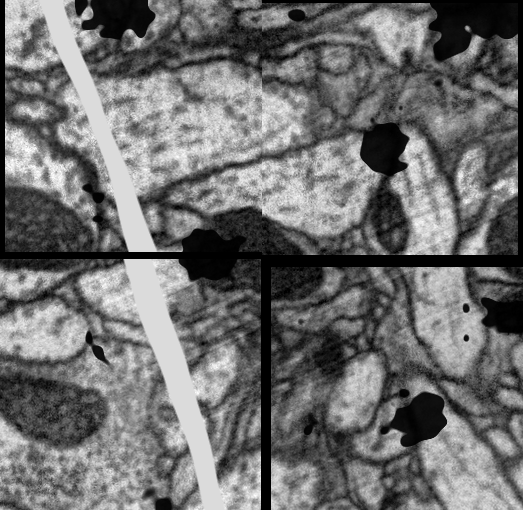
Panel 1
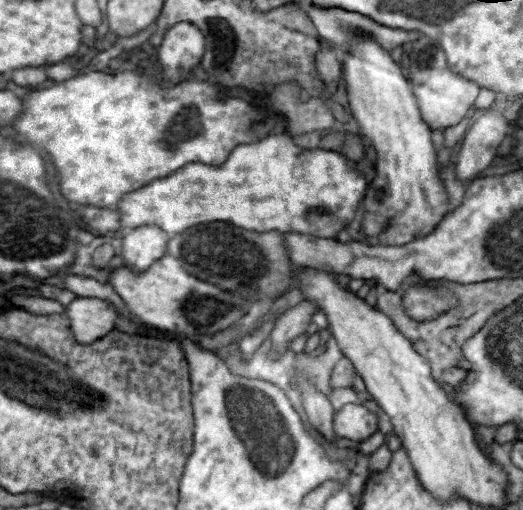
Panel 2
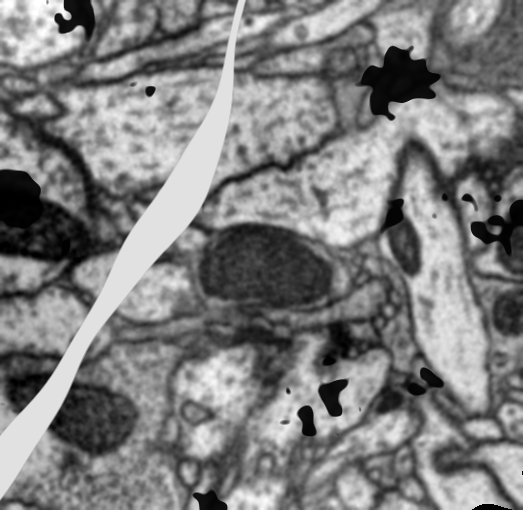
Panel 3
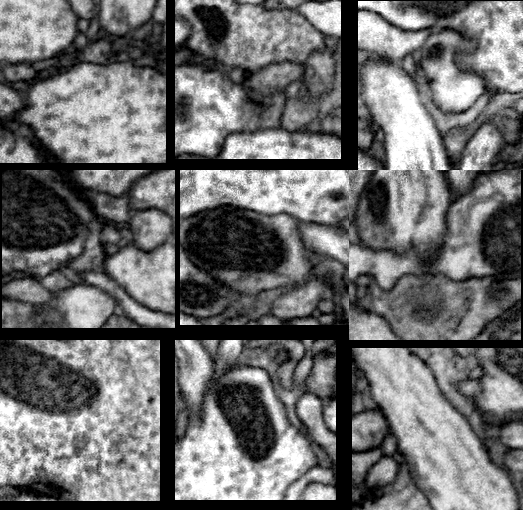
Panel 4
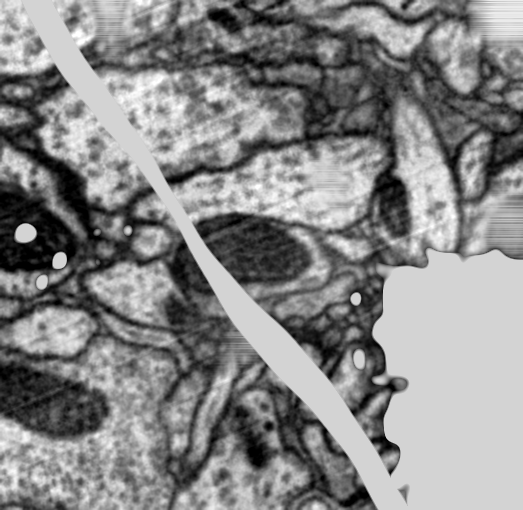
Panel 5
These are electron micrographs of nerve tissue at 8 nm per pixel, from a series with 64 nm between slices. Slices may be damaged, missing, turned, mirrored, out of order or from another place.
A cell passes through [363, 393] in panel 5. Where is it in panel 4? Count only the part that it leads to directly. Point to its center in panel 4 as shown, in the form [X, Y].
[322, 380]

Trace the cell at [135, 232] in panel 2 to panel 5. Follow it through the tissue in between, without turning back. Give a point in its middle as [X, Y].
[150, 241]

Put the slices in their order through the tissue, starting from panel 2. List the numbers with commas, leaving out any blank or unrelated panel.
2, 4, 5, 1, 3

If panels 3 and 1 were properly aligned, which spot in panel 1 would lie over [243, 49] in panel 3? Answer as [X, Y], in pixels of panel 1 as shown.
[253, 41]

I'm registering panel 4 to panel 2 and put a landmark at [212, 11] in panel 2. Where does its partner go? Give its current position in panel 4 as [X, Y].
[204, 0]

